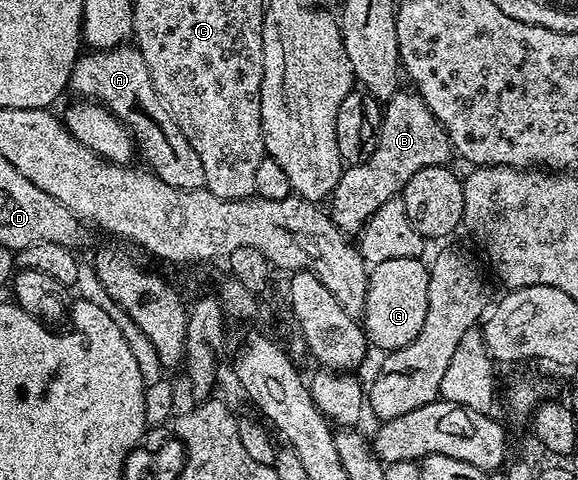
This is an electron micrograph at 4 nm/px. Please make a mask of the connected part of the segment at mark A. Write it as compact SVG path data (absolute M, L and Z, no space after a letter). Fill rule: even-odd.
M124 44L112 46L110 50L92 50L80 53L71 73L70 89L76 90L83 100L98 102L114 114L131 132L137 154L144 158L146 169L155 174L165 184L182 190L201 190L205 187L205 168L201 156L193 152L191 142L177 128L173 116L161 104L145 68L145 56L141 56L138 46Z

